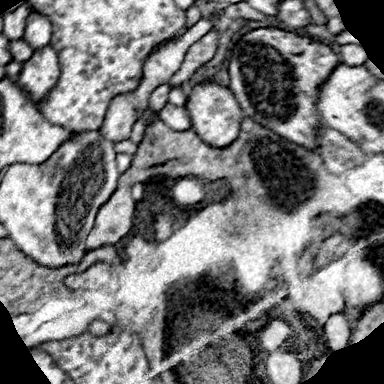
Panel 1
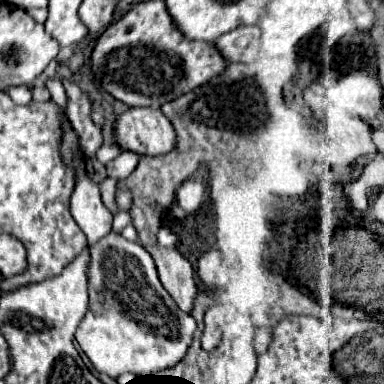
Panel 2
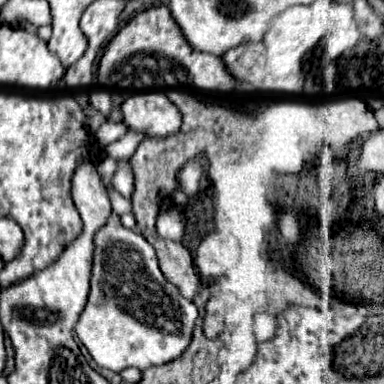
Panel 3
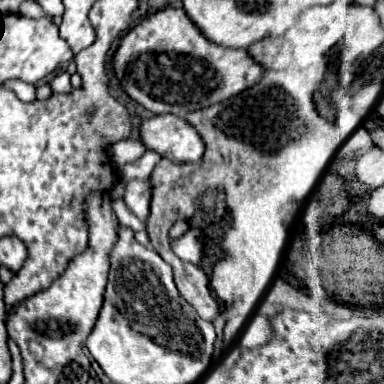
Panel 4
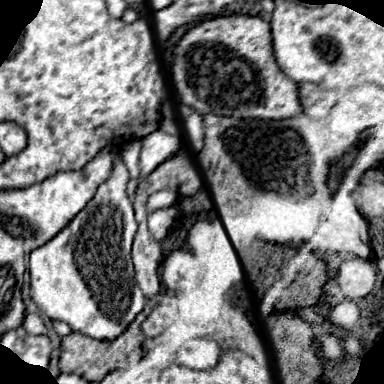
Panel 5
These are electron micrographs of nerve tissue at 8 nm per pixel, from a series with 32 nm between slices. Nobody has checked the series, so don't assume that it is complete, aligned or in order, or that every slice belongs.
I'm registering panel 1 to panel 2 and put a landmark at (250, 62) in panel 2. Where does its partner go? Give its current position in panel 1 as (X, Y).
(333, 173)

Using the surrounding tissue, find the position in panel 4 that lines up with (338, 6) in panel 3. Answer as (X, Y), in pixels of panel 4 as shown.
(356, 7)

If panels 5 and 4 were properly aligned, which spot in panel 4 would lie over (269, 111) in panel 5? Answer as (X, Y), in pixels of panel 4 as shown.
(246, 84)

